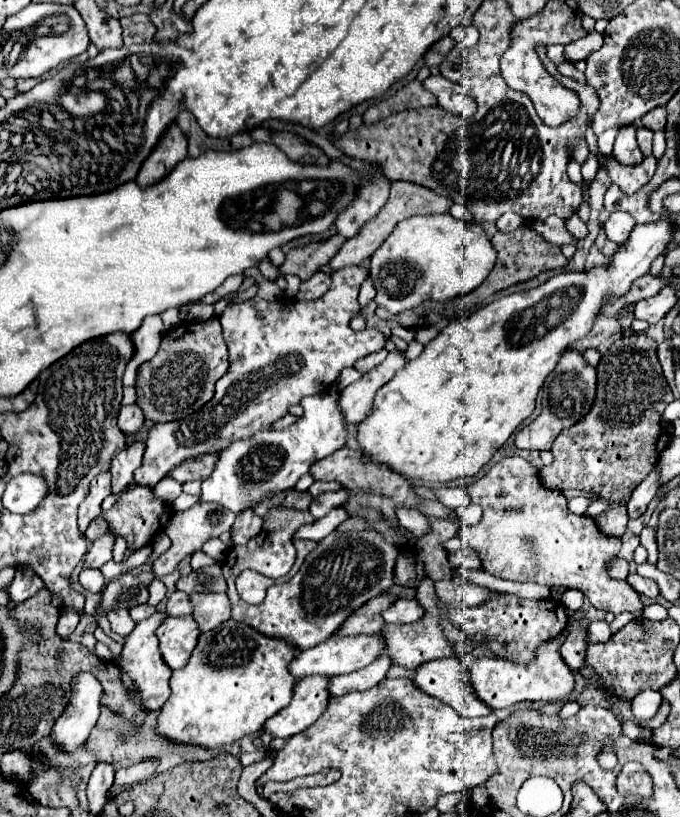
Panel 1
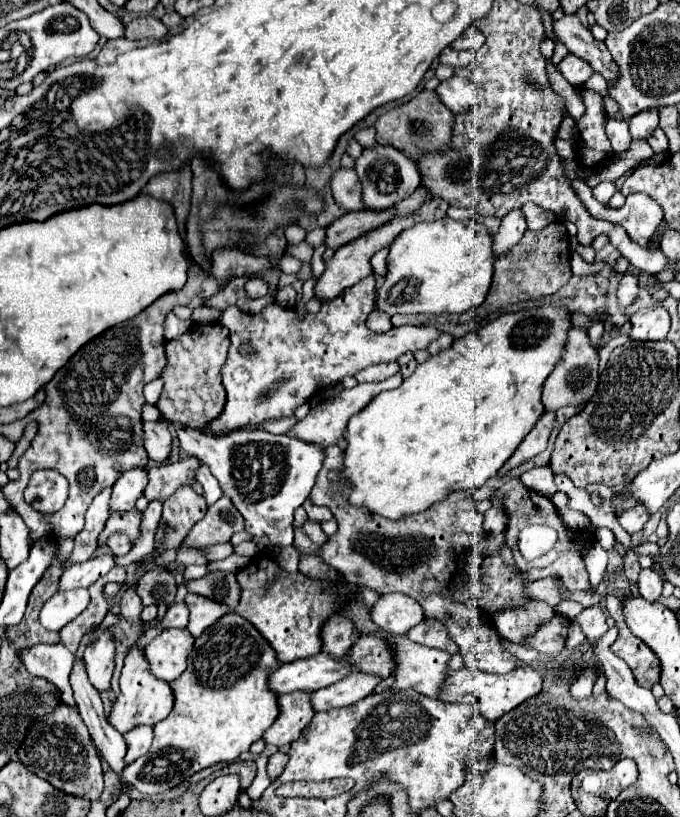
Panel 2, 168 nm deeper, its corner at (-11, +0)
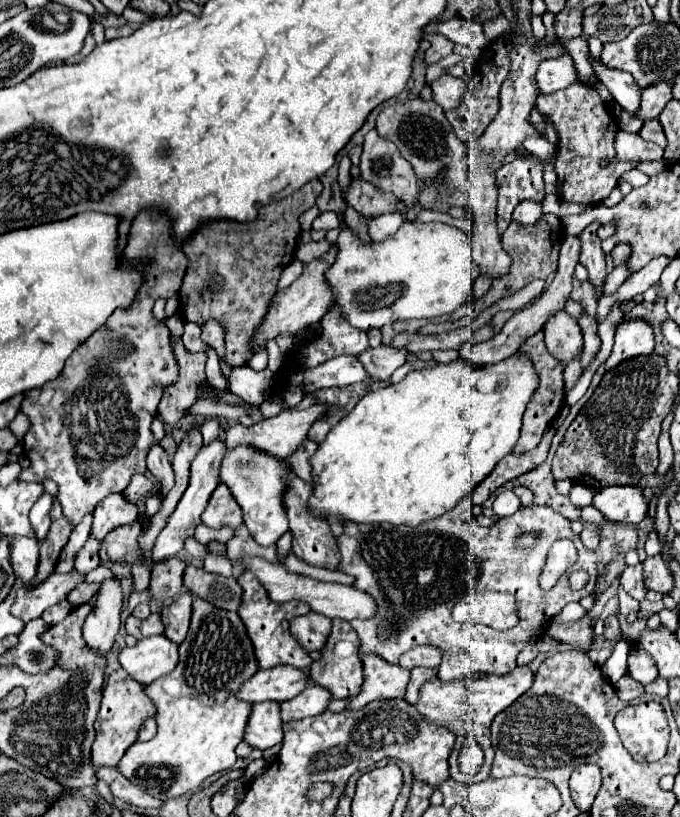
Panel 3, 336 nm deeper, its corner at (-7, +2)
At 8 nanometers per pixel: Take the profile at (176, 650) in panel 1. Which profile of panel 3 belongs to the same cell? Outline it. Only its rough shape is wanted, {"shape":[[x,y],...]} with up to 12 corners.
{"shape":[[140,639],[120,665],[144,685],[174,671],[178,645]]}

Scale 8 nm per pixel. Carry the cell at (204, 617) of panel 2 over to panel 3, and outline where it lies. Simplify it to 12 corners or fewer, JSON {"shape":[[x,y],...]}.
{"shape":[[192,593],[162,609],[164,635],[178,645],[188,633]]}

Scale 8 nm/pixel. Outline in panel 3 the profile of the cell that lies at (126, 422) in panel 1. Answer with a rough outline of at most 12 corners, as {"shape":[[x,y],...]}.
{"shape":[[152,445],[146,463],[158,479],[160,493],[174,485],[164,447]]}

